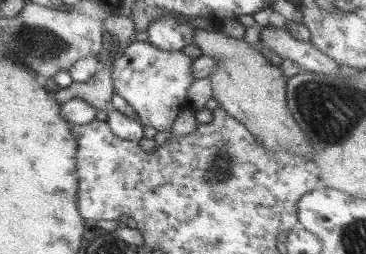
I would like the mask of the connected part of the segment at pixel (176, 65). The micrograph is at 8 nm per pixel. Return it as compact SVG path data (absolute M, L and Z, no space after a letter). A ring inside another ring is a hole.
M133 40L110 58L114 94L119 95L133 109L141 125L151 126L156 132L169 131L177 113L189 108L186 93L194 80L190 71L191 63L192 59L181 50L165 51L154 48L147 41Z

